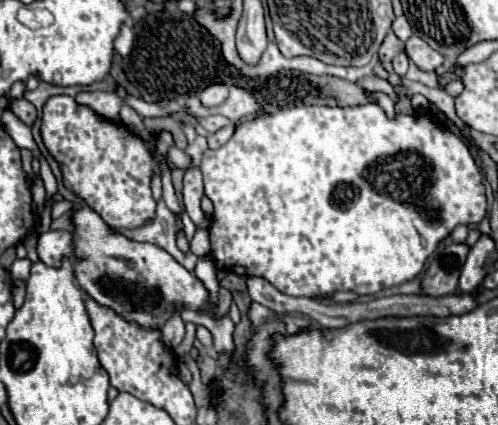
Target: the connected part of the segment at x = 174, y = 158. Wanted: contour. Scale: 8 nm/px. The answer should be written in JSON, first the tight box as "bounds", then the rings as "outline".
{"bounds":[168,147,190,169],"outline":[[[172,147],[170,151],[168,151],[168,157],[170,157],[170,161],[176,165],[176,167],[182,167],[182,169],[188,169],[190,167],[190,159],[184,155],[184,151],[180,151],[178,147]]]}

